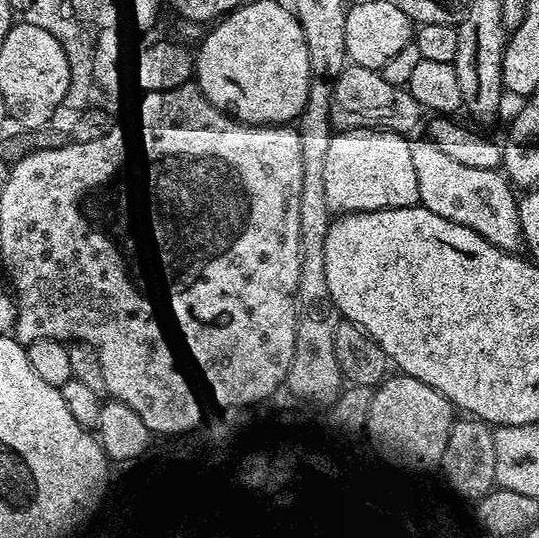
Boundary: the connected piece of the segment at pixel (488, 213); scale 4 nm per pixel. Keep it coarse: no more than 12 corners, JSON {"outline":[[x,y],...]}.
{"outline":[[441,148],[422,158],[431,209],[515,247],[522,206],[507,173]]}

